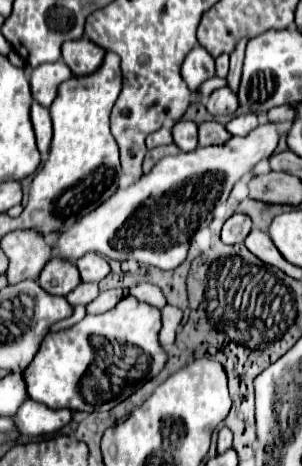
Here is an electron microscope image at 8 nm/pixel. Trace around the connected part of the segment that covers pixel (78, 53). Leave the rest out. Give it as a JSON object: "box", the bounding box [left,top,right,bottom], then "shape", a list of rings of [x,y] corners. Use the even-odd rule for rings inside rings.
{"box":[62,37,104,75],"shape":[[[82,37],[76,41],[66,41],[62,45],[62,59],[72,69],[72,75],[90,75],[100,67],[104,59],[104,49]]]}

